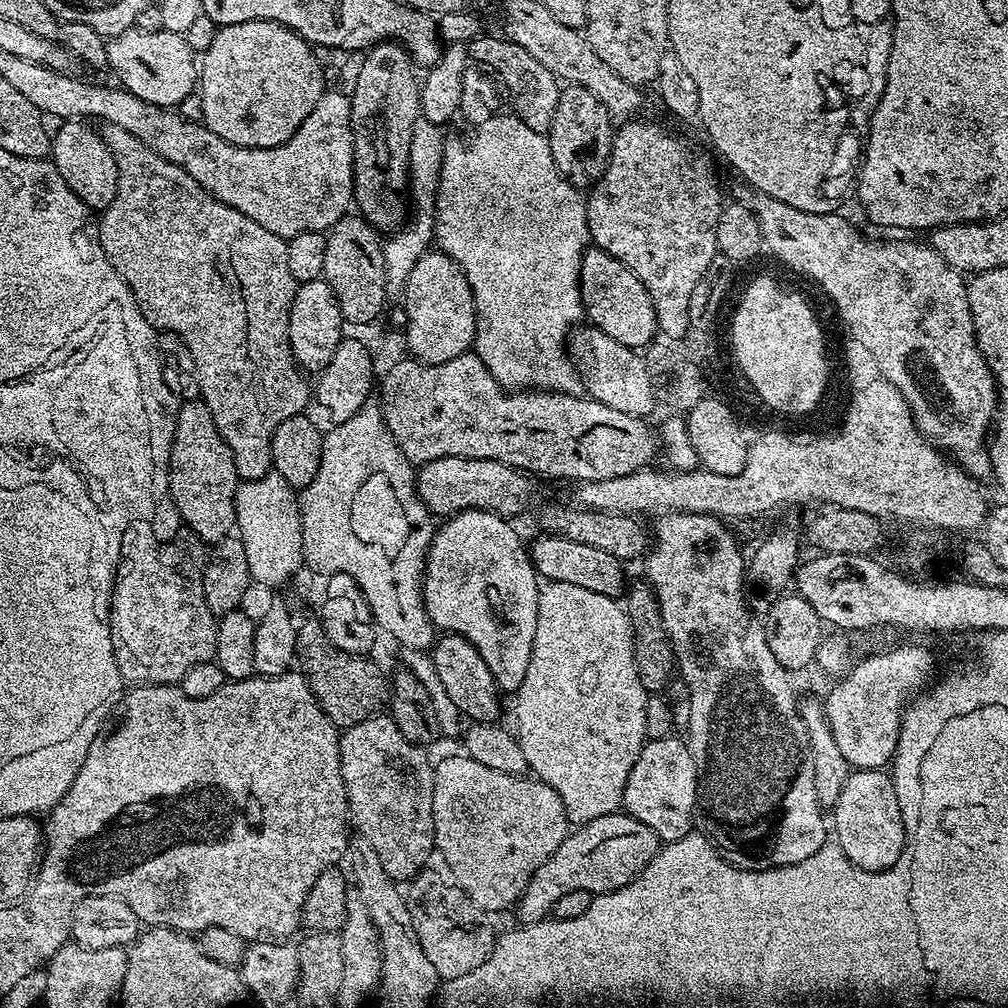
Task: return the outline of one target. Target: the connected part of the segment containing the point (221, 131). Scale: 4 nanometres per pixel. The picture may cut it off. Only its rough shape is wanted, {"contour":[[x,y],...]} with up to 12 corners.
{"contour":[[223,25],[198,64],[204,127],[286,142],[326,91],[313,45]]}

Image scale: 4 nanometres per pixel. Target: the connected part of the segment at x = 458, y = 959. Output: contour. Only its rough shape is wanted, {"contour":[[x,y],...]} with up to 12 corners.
{"contour":[[426,868],[405,900],[418,942],[447,982],[489,957],[491,917]]}

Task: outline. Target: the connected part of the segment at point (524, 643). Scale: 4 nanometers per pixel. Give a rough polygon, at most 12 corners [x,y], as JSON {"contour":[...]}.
{"contour":[[449,516],[424,562],[436,629],[504,694],[526,678],[542,587],[502,516]]}

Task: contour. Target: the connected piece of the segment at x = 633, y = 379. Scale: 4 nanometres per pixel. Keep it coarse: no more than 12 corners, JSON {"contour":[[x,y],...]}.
{"contour":[[602,330],[571,333],[583,391],[610,410],[657,411],[637,349]]}

